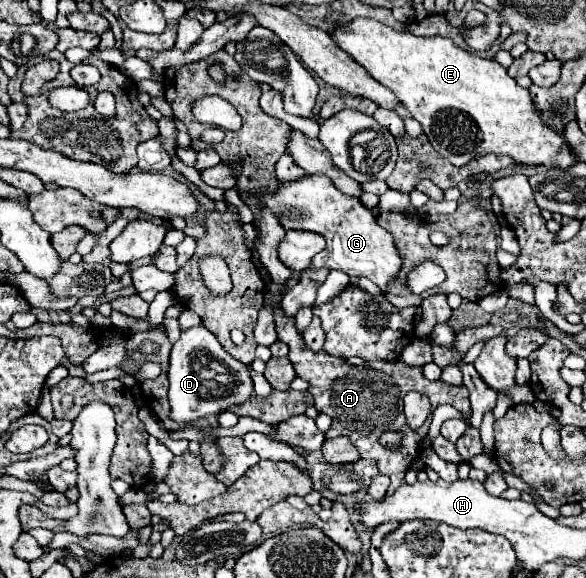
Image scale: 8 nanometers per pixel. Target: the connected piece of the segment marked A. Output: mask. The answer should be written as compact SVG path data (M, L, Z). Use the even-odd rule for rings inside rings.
M279 302L275 304L275 328L279 340L283 340L289 346L289 360L295 366L295 372L299 378L309 382L309 392L315 398L315 408L319 412L325 412L327 416L333 418L331 428L325 432L325 438L335 438L335 436L349 436L353 446L357 446L361 458L365 460L375 460L379 466L381 474L387 474L391 478L389 494L397 490L399 486L405 484L405 472L415 464L419 458L419 446L427 436L429 430L429 420L419 428L411 430L405 426L405 414L403 414L403 398L407 392L415 390L425 396L429 396L431 406L437 408L441 404L451 404L463 414L463 422L471 422L471 404L469 404L469 392L467 388L447 384L443 380L427 380L423 376L423 366L407 366L403 360L377 360L377 362L367 362L363 366L353 366L345 358L331 356L327 352L313 352L303 336L295 328L295 320L285 320L281 316ZM385 430L401 430L405 436L401 442L399 452L387 452L379 444L379 436Z

